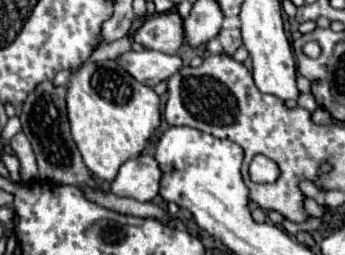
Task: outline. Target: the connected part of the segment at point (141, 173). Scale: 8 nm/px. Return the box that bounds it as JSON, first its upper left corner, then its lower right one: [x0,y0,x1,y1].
[111,153,163,203]

